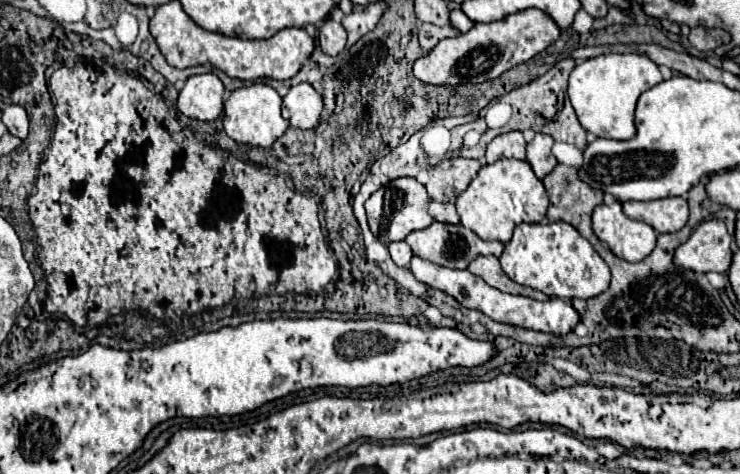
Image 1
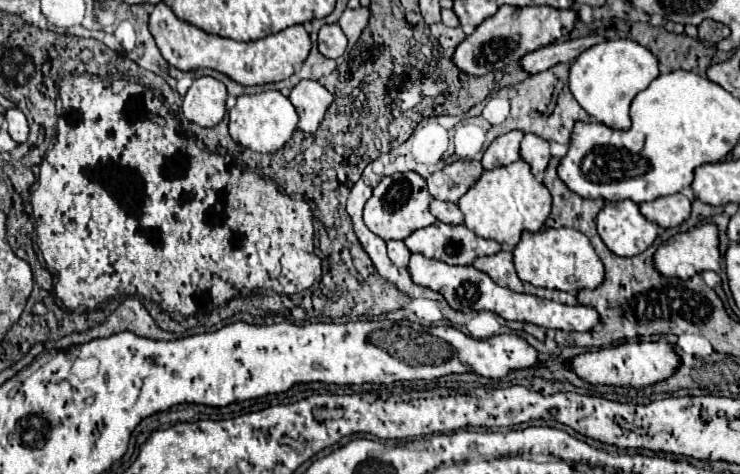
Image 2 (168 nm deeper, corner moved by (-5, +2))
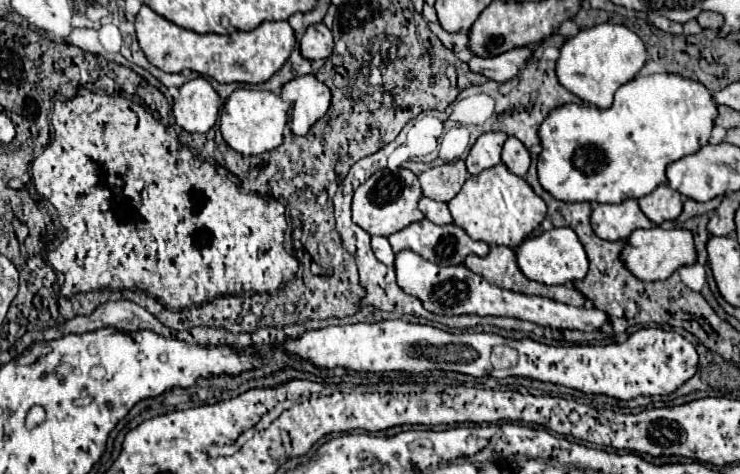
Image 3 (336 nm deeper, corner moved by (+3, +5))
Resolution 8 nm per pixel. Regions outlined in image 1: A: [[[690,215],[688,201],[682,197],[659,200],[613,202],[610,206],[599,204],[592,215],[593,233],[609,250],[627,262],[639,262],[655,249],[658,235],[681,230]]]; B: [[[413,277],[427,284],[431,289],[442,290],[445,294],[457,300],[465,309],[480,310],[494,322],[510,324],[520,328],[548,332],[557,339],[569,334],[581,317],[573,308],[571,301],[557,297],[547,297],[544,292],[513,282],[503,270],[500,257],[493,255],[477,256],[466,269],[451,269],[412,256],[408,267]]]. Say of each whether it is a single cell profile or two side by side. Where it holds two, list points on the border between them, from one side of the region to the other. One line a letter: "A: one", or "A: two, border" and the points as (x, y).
A: two, border (622, 203), (621, 208), (627, 215), (644, 221), (658, 234)
B: two, border (465, 269), (507, 293), (539, 300), (546, 300), (548, 297)

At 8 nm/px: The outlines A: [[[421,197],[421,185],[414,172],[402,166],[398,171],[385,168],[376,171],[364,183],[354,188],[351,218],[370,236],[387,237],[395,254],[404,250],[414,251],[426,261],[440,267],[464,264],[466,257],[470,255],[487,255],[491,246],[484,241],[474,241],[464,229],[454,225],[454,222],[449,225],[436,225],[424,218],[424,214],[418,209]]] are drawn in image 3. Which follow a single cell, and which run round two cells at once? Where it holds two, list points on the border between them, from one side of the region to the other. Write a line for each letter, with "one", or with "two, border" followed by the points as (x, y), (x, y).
A: two, border (425, 218), (406, 224), (387, 238)

